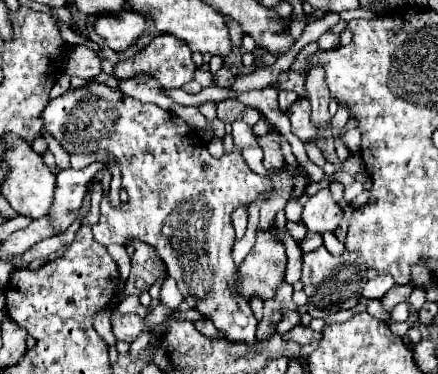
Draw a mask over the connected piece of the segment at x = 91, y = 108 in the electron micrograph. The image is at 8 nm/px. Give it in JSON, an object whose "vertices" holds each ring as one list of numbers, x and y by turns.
{"vertices":[[92,84,80,90,68,90,62,96,50,100,46,110,42,112,42,120,44,130,54,136,68,154,106,150,120,166,122,188,128,192,130,200,120,208,102,210,104,216,100,216,98,222,90,226,94,238,104,246,126,246,132,240,154,246,166,262,170,276,176,280,184,302,188,302,190,308,206,314,218,330,228,332,228,340,254,344,258,320,254,318,248,300,236,292,236,266,230,258,230,250,236,240,230,224,232,212,242,204,254,202,264,190,270,188,270,178,254,174,242,158,244,146,258,146,258,138,252,134,252,128,246,122,233,122,231,135,235,149,232,154,224,154,218,160,210,156,210,152,200,140,192,140,194,130,182,118,170,114,168,110,162,110,160,106,142,104,140,100,130,98,120,90,110,90,104,84,94,84,94,90]]}

